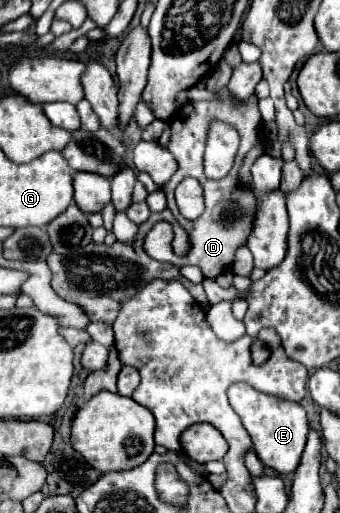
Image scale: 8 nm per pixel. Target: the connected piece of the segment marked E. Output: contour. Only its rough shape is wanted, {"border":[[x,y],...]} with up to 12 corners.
{"border":[[246,383],[228,389],[258,459],[280,475],[300,465],[302,405]]}

